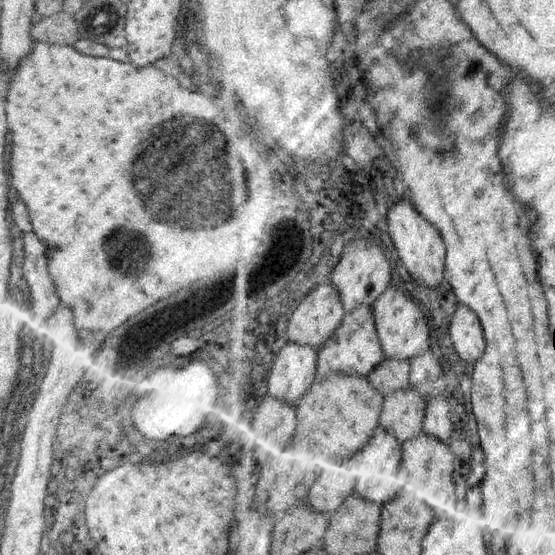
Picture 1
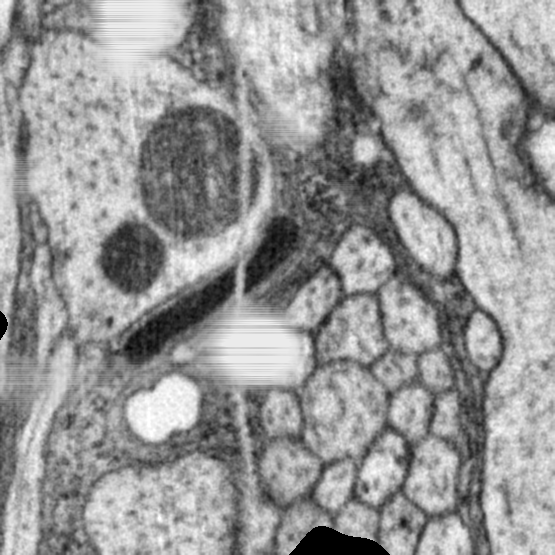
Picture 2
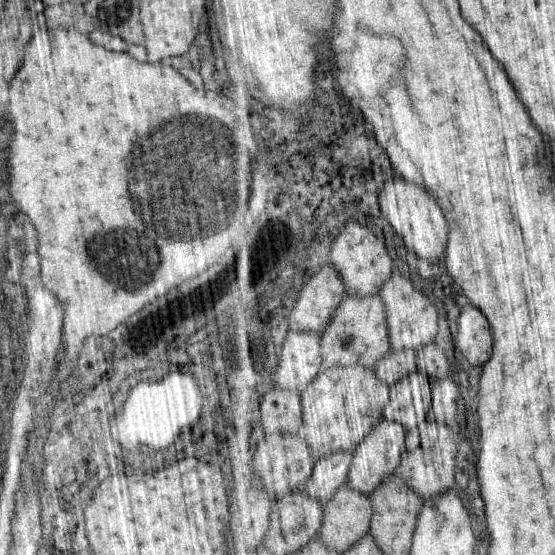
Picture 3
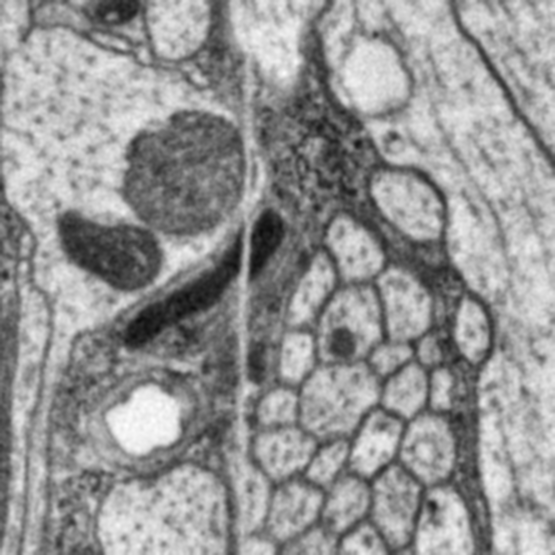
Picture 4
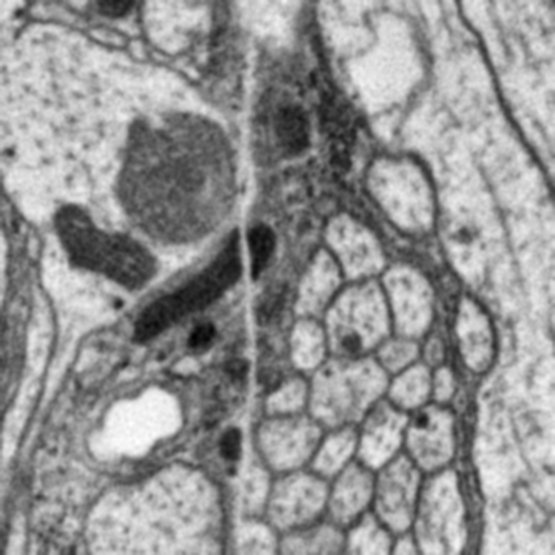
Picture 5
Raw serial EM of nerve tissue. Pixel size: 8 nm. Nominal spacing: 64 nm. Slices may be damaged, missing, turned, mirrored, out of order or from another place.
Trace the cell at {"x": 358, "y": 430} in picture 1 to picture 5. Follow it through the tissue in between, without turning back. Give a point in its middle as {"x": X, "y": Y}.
{"x": 344, "y": 392}

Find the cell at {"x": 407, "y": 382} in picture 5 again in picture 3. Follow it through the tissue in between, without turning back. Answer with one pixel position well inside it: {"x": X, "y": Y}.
{"x": 411, "y": 401}

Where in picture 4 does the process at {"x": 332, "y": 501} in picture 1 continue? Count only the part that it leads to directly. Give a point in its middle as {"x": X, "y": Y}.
{"x": 334, "y": 457}

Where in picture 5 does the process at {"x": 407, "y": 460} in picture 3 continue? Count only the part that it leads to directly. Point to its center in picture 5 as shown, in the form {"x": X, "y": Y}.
{"x": 432, "y": 439}

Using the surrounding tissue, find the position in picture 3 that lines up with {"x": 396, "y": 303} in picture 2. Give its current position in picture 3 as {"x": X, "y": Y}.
{"x": 397, "y": 309}

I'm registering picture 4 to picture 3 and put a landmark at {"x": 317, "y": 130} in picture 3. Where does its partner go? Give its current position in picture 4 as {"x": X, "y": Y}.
{"x": 314, "y": 132}

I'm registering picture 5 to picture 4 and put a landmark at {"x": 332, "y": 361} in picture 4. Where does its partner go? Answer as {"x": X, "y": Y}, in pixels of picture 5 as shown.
{"x": 343, "y": 361}

